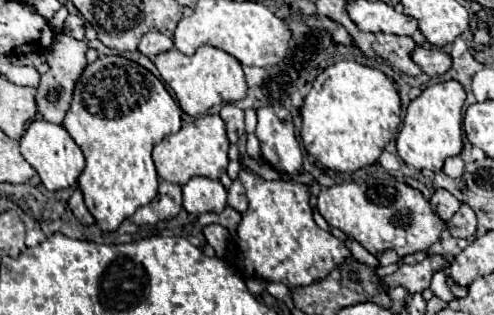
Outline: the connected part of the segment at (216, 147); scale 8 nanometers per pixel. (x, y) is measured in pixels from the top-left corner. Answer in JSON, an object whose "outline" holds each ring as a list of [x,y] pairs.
{"outline":[[[199,116],[189,124],[183,124],[179,132],[165,136],[155,148],[153,148],[153,162],[157,168],[157,174],[171,182],[171,184],[187,184],[193,176],[205,176],[211,180],[219,180],[219,176],[226,171],[229,140],[225,134],[225,122],[221,116]]]}

